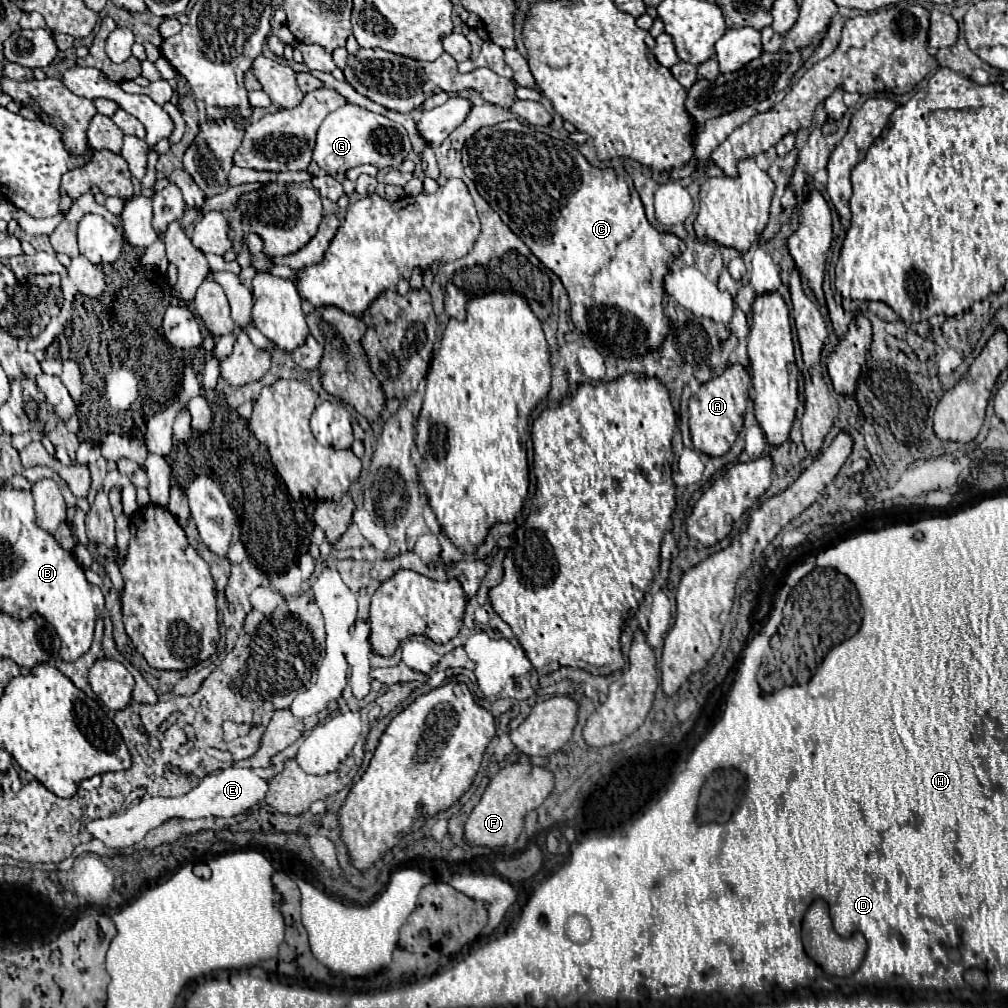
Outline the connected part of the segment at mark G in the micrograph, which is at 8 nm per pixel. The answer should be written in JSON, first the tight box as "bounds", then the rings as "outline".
{"bounds":[313,103,411,177],"outline":[[[347,103],[341,109],[329,113],[321,123],[317,131],[313,161],[323,171],[337,177],[355,165],[375,165],[377,169],[399,167],[409,153],[411,153],[411,143],[403,125],[383,115],[361,109],[359,105]]]}

